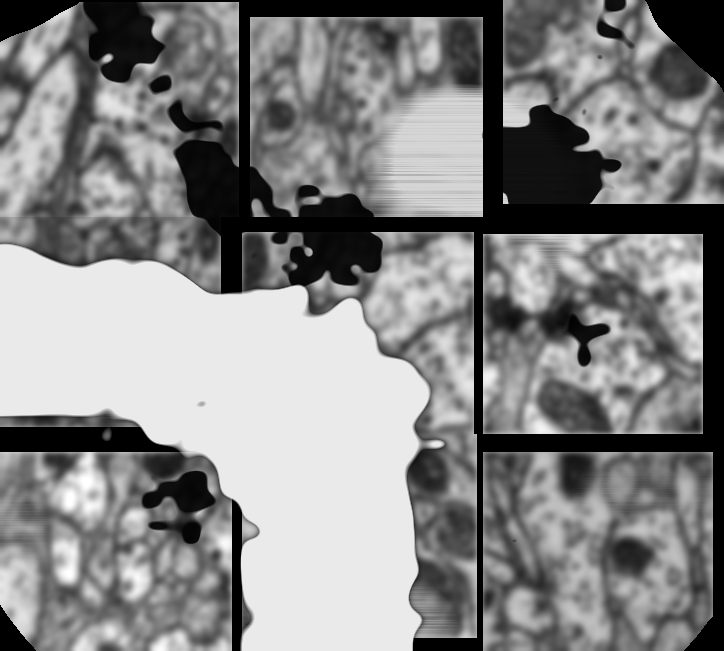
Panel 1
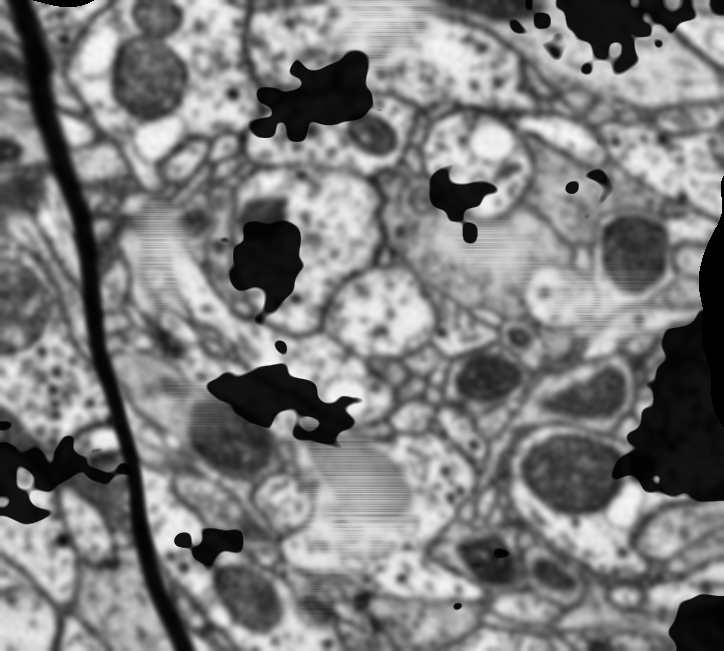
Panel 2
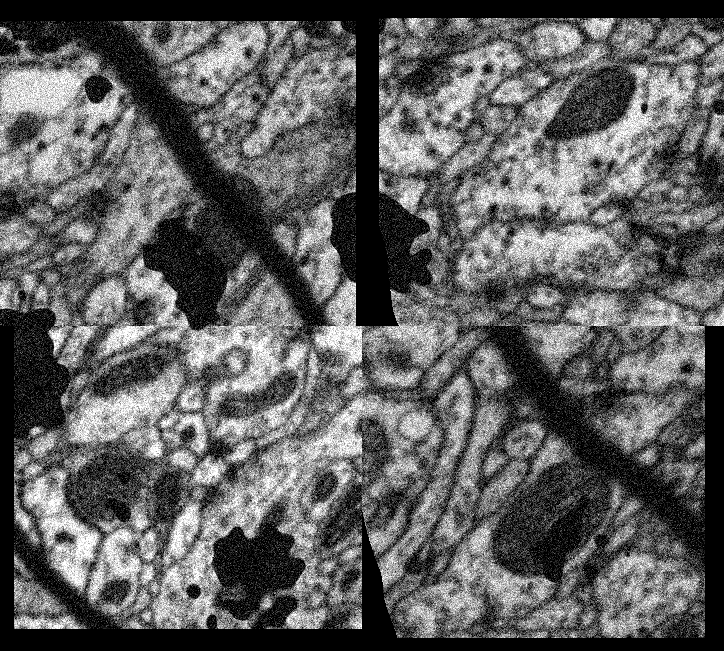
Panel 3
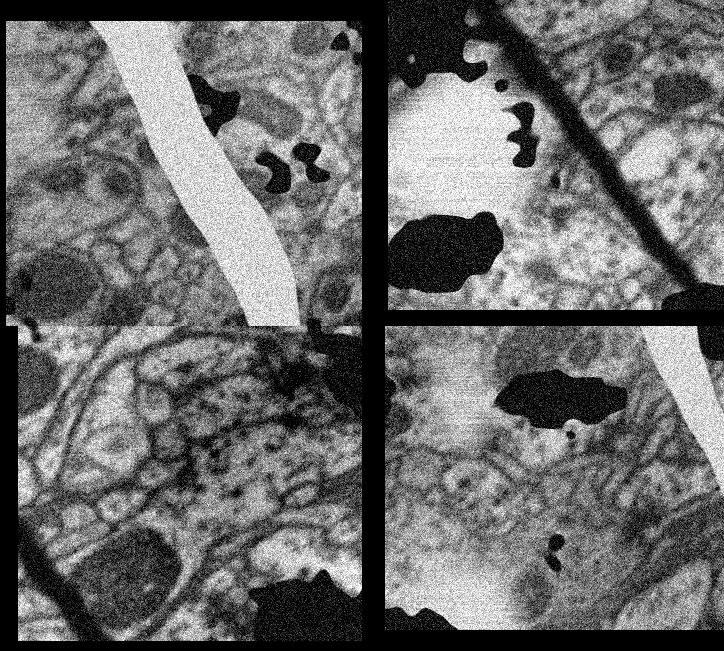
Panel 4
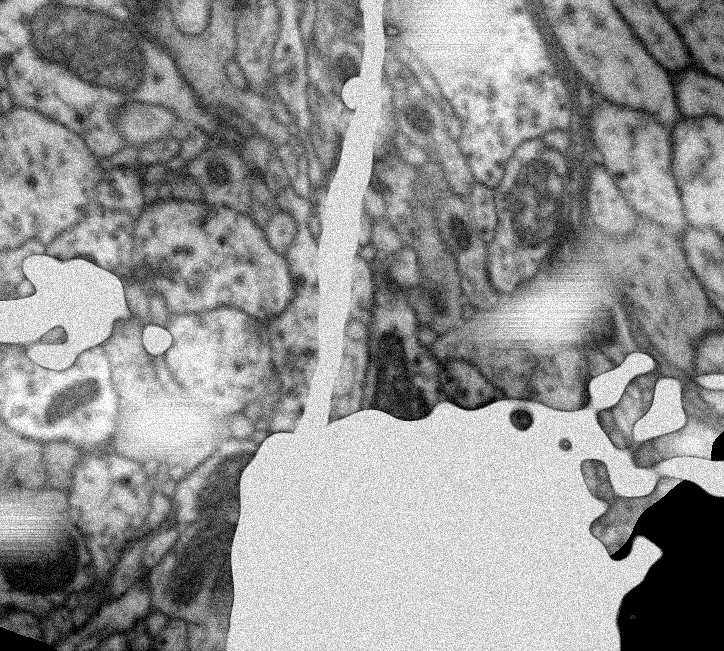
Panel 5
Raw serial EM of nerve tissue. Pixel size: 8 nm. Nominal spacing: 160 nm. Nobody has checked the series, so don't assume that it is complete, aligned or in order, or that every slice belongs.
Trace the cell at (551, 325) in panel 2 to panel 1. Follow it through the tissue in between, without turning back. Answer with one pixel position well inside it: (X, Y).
(593, 369)

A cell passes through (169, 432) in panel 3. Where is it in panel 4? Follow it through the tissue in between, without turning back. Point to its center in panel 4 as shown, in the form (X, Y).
(166, 261)

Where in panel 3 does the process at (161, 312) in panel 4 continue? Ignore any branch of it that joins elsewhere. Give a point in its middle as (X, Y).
(185, 527)

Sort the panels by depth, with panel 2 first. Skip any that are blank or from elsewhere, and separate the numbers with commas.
2, 5, 1, 3, 4

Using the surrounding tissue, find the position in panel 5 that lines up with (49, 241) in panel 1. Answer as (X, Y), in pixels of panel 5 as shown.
(599, 171)

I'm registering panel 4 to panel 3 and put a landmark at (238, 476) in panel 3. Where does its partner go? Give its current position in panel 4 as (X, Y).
(190, 301)

